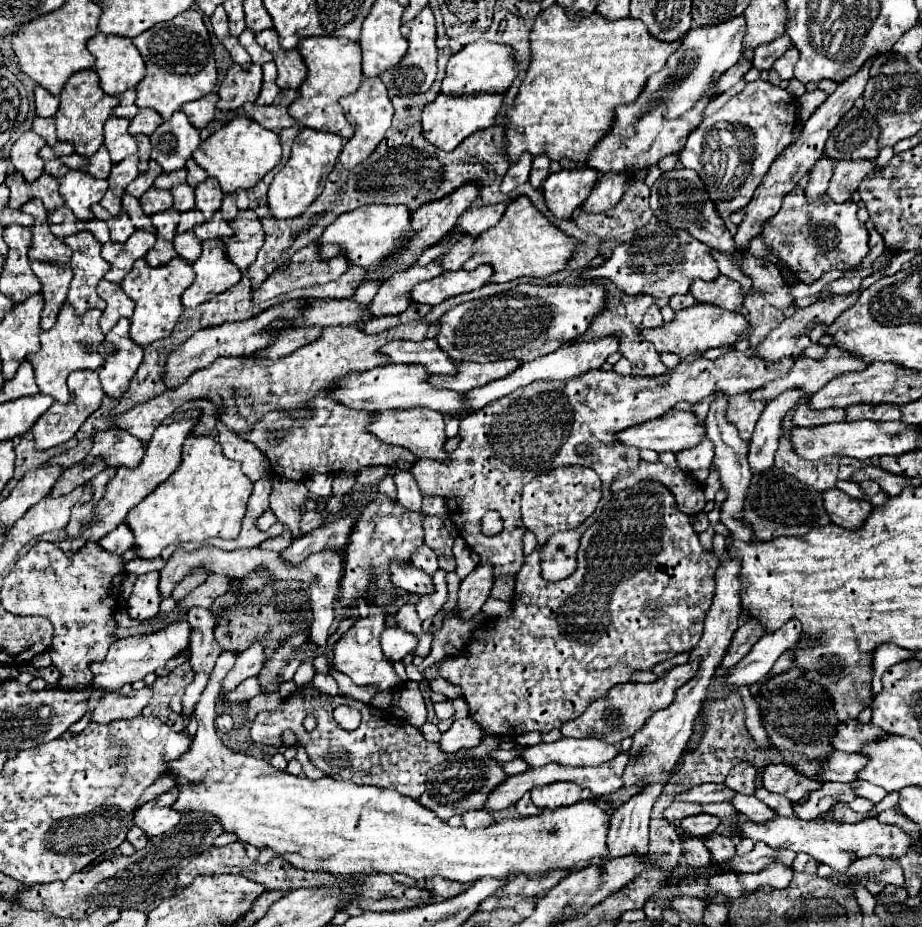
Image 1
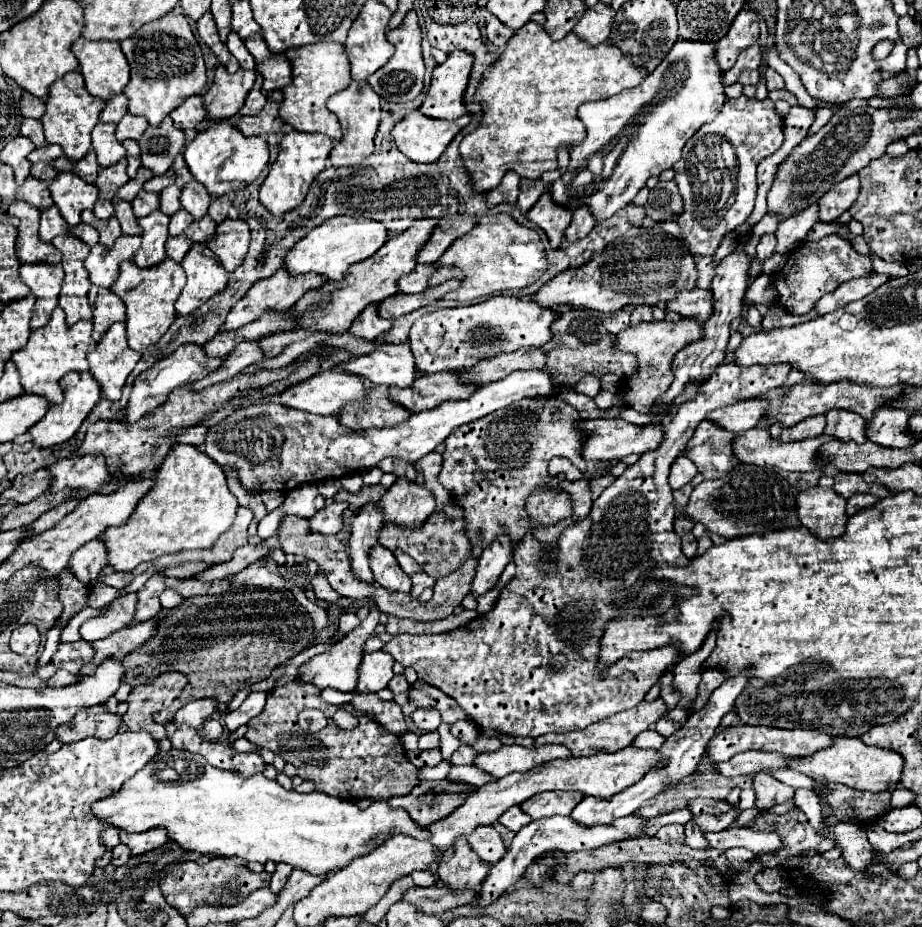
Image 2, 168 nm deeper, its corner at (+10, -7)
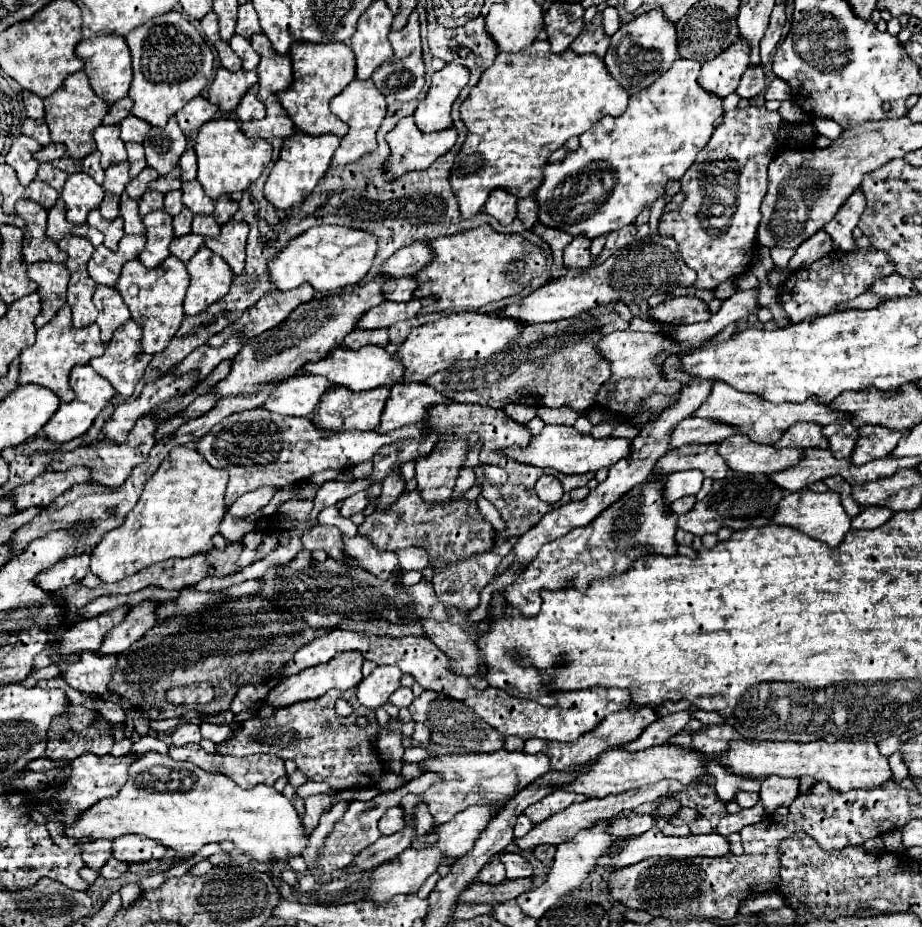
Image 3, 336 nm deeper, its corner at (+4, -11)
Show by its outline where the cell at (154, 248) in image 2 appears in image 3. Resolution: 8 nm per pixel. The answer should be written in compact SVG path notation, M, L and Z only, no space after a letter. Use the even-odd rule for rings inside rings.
M152 211L144 217L148 241L138 257L144 267L154 269L170 255L168 245L174 239L172 222L173 217L170 217L166 211Z

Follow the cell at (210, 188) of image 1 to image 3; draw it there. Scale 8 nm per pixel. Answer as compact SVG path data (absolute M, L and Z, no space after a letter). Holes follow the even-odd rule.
M188 181L182 185L182 203L194 215L212 215L214 213L214 201L204 193L204 189L198 181Z

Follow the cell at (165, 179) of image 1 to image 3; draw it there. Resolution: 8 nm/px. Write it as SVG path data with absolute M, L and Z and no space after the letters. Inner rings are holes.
M180 167L172 169L168 175L164 177L158 177L150 183L150 189L154 191L160 191L160 193L168 193L172 189L180 189L182 187L182 181L180 181Z

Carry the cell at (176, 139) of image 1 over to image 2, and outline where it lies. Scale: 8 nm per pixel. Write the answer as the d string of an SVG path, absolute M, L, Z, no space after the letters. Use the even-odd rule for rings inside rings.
M164 117L158 127L144 131L138 145L142 149L142 165L154 175L162 175L172 167L174 157L184 151L184 131L176 129L170 117Z

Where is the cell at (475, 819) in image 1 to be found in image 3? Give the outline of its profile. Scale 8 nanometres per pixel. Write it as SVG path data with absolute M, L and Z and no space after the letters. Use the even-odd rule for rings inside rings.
M504 851L504 853L500 853L498 857L502 859L502 863L504 863L504 867L506 867L506 875L508 875L508 879L530 877L530 875L534 873L532 867L530 867L530 863L526 863L526 859L520 857L520 855L516 855L516 853L508 853L508 851Z

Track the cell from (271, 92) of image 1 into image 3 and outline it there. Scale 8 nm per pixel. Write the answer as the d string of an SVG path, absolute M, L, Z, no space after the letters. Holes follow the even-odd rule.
M258 85L250 87L244 95L244 99L240 101L238 109L236 109L236 115L240 121L252 121L252 119L262 119L266 115L266 107L264 103L260 103L256 99L256 93L258 93Z

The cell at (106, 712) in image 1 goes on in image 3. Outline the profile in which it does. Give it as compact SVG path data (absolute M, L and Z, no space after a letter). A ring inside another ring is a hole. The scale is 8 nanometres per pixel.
M72 705L70 711L64 717L56 717L50 723L50 735L48 735L48 747L44 757L50 759L76 759L82 753L94 753L94 755L106 755L110 753L114 745L114 735L112 735L112 727L110 721L100 715L98 711L90 711L82 705Z

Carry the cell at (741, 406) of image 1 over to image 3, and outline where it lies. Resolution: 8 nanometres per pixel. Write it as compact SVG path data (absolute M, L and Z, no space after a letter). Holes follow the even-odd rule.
M690 443L686 447L680 447L678 451L668 451L664 457L660 457L654 467L654 475L670 475L686 469L700 469L704 477L710 479L722 479L728 473L726 461L718 455L716 443L708 445Z

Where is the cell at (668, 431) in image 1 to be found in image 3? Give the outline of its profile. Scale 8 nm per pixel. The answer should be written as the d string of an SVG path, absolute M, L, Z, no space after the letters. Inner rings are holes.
M546 425L544 431L536 435L526 449L504 449L504 453L520 463L536 467L554 467L560 473L574 475L574 473L598 471L600 467L612 467L618 459L630 455L630 447L632 443L628 439L618 439L618 437L594 439L592 435L580 435L574 427L568 425Z

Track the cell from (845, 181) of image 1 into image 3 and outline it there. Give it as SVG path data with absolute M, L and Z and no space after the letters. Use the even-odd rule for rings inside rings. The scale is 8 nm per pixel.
M856 189L854 195L850 195L850 199L838 209L834 219L830 223L826 223L824 231L832 237L836 249L840 249L840 251L856 249L856 241L852 239L852 229L856 227L864 207L866 207L866 197L860 189Z

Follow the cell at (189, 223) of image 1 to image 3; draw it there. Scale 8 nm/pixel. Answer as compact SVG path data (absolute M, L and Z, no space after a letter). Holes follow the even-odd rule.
M184 207L184 211L180 215L174 217L174 235L176 237L182 237L182 235L188 235L190 233L190 223L192 223L192 211Z

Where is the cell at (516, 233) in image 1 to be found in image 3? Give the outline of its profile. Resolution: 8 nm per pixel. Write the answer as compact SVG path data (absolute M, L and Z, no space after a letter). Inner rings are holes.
M490 225L440 237L430 241L434 259L418 275L416 297L438 295L436 305L430 311L450 311L456 307L482 307L492 301L520 295L530 287L532 279L546 271L544 251L526 241L518 233L496 233Z

